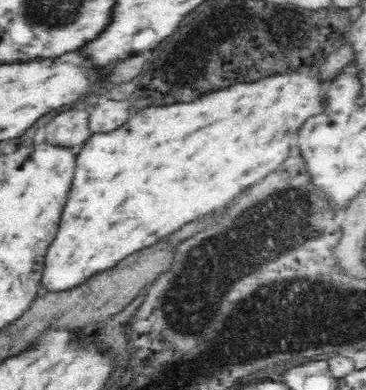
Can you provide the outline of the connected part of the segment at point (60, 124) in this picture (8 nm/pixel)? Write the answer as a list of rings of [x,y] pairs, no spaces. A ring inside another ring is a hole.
[[[72,110],[64,112],[52,118],[50,124],[46,124],[46,144],[60,146],[60,148],[70,148],[70,152],[78,154],[78,148],[90,138],[88,129],[88,112],[84,110]]]

